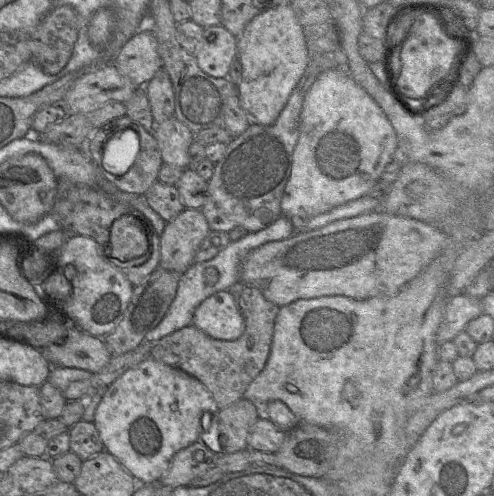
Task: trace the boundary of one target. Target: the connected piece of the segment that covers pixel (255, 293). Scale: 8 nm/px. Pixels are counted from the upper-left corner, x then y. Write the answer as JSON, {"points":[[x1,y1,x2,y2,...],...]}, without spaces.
{"points":[[242,281,228,289,245,320,244,333,236,340,217,340,194,325,181,328,150,347,150,357,199,380,211,392,219,409,244,398,252,381,265,368,271,351,275,319,280,307,268,301,255,287]]}

